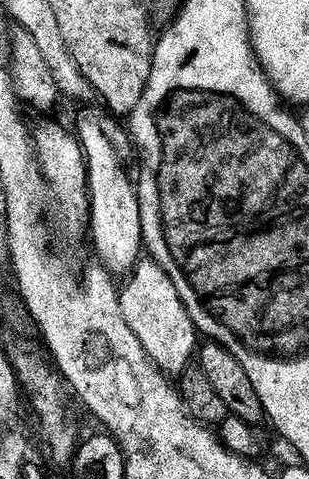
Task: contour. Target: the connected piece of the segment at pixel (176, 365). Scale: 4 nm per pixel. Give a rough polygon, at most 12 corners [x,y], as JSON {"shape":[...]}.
{"shape":[[151,256],[119,287],[130,332],[159,370],[183,374],[198,331]]}

